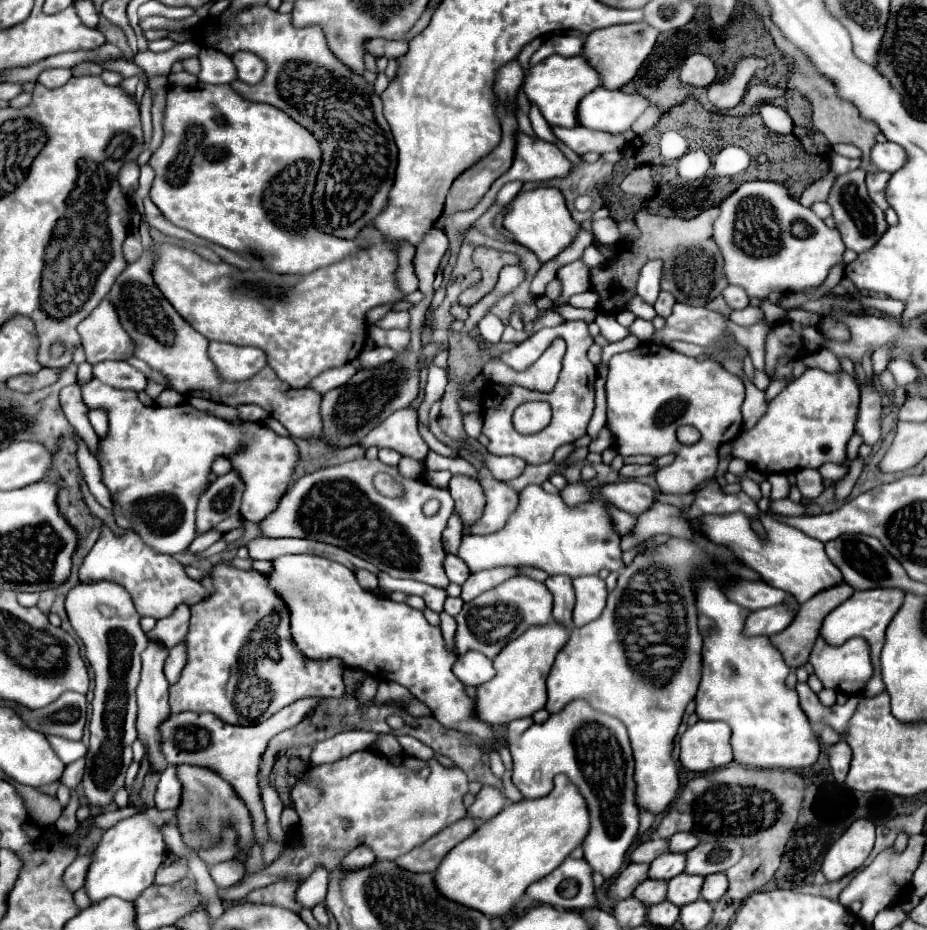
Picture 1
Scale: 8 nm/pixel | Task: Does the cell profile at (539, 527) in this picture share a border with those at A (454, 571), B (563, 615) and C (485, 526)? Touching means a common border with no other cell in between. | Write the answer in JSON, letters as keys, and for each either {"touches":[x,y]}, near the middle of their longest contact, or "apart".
{"A":{"touches":[465,563]},"B":{"touches":[562,574]},"C":{"touches":[499,528]}}

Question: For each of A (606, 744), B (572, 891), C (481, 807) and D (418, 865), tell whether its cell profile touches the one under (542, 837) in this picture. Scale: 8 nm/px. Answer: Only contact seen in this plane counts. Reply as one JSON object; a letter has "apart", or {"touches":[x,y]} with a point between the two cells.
{"A":{"touches":[580,794]},"B":{"touches":[545,875]},"C":{"touches":[495,814]},"D":{"touches":[454,847]}}

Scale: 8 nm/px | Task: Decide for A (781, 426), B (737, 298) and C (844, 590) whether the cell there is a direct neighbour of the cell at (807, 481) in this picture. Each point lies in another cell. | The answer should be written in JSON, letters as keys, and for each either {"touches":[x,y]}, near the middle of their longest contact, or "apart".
{"A":{"touches":[806,468]},"B":"apart","C":"apart"}

